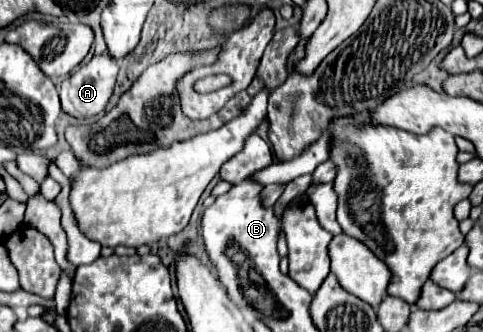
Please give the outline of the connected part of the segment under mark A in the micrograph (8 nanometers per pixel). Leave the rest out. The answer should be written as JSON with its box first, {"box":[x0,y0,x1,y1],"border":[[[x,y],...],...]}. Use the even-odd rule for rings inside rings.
{"box":[59,54,119,118],"border":[[[101,54],[101,56],[93,56],[87,64],[83,64],[81,68],[77,68],[63,84],[59,90],[61,96],[61,106],[63,112],[73,116],[73,118],[91,118],[97,116],[99,112],[105,110],[105,106],[109,104],[109,98],[113,96],[113,88],[117,82],[117,72],[119,72],[119,64],[117,60],[111,60],[109,54]]]}

